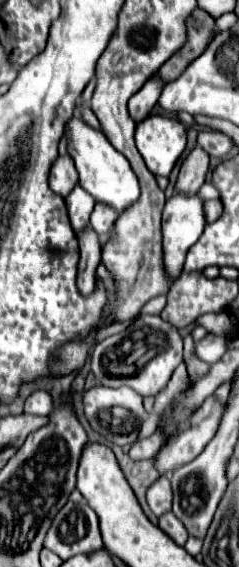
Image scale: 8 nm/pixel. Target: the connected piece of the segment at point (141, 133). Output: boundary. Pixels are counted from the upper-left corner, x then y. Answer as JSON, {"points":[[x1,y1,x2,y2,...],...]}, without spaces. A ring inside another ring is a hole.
{"points":[[147,116,135,130,137,148,155,176,169,176,185,150,185,126,177,118]]}

